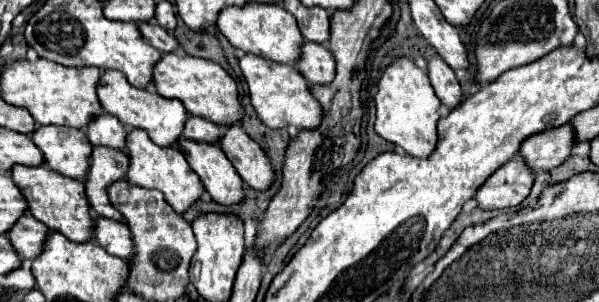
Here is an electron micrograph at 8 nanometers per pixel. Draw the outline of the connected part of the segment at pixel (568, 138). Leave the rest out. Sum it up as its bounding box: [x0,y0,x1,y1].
[519,124,575,170]

